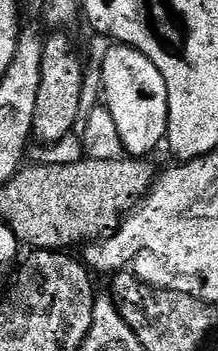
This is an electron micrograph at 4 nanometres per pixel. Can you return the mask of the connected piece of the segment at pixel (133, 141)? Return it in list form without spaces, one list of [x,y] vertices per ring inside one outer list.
[[[113,45],[101,63],[101,83],[105,86],[104,106],[109,108],[111,117],[115,117],[115,129],[119,129],[119,137],[123,141],[126,152],[133,157],[149,157],[157,146],[164,144],[169,129],[169,102],[167,101],[167,81],[163,81],[163,73],[143,57],[133,47]]]

